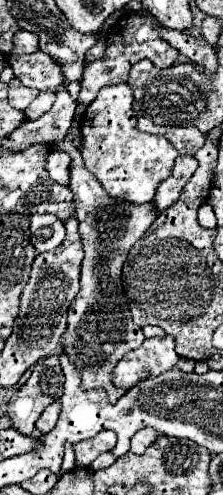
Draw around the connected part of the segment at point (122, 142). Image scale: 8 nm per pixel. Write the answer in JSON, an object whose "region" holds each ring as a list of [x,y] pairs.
{"region":[[[127,84],[105,86],[83,114],[83,160],[89,172],[97,176],[103,188],[129,202],[151,202],[161,180],[169,178],[177,158],[175,146],[165,136],[137,130],[137,116],[131,110],[133,92]]]}

